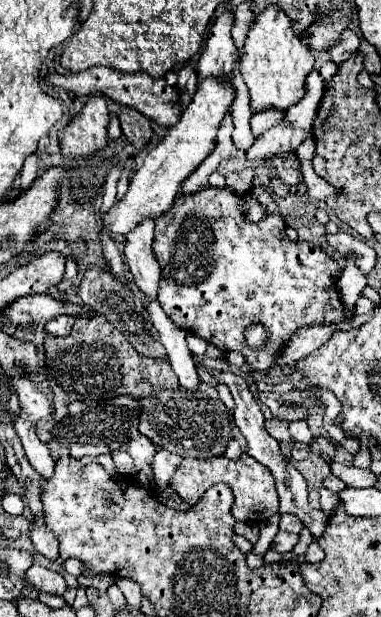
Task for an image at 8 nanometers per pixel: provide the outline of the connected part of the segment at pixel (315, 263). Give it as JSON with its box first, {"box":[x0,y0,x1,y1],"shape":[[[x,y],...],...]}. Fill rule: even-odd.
{"box":[153,187,353,371],"shape":[[[207,187],[193,195],[179,193],[179,197],[175,197],[171,209],[155,219],[153,255],[161,265],[157,295],[163,311],[177,327],[199,335],[223,351],[241,351],[253,369],[267,371],[295,329],[313,323],[337,323],[343,317],[351,317],[353,309],[347,311],[343,307],[335,287],[335,277],[341,273],[341,267],[313,243],[287,239],[279,207],[265,187],[255,187],[249,195],[255,195],[255,199],[259,199],[265,209],[269,209],[269,215],[259,223],[251,223],[243,217],[243,197],[235,195],[227,187]],[[257,323],[265,327],[267,343],[263,349],[249,349],[245,333],[251,325]]]}

